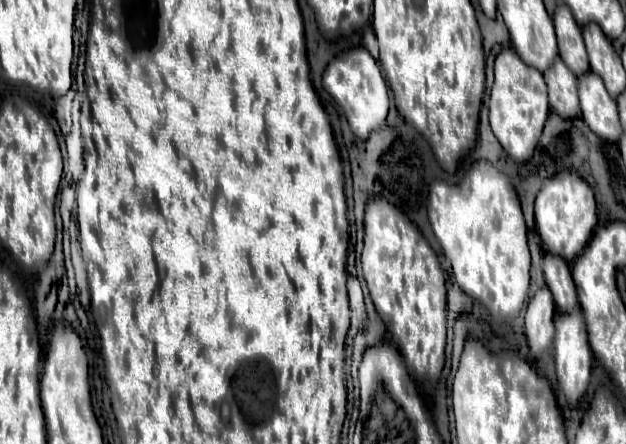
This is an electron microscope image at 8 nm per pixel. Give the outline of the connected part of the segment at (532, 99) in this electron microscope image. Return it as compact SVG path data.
M501 50L495 60L495 84L491 88L489 100L489 122L499 144L515 162L525 162L531 158L549 112L547 84L543 74L531 66L525 66L513 50Z

